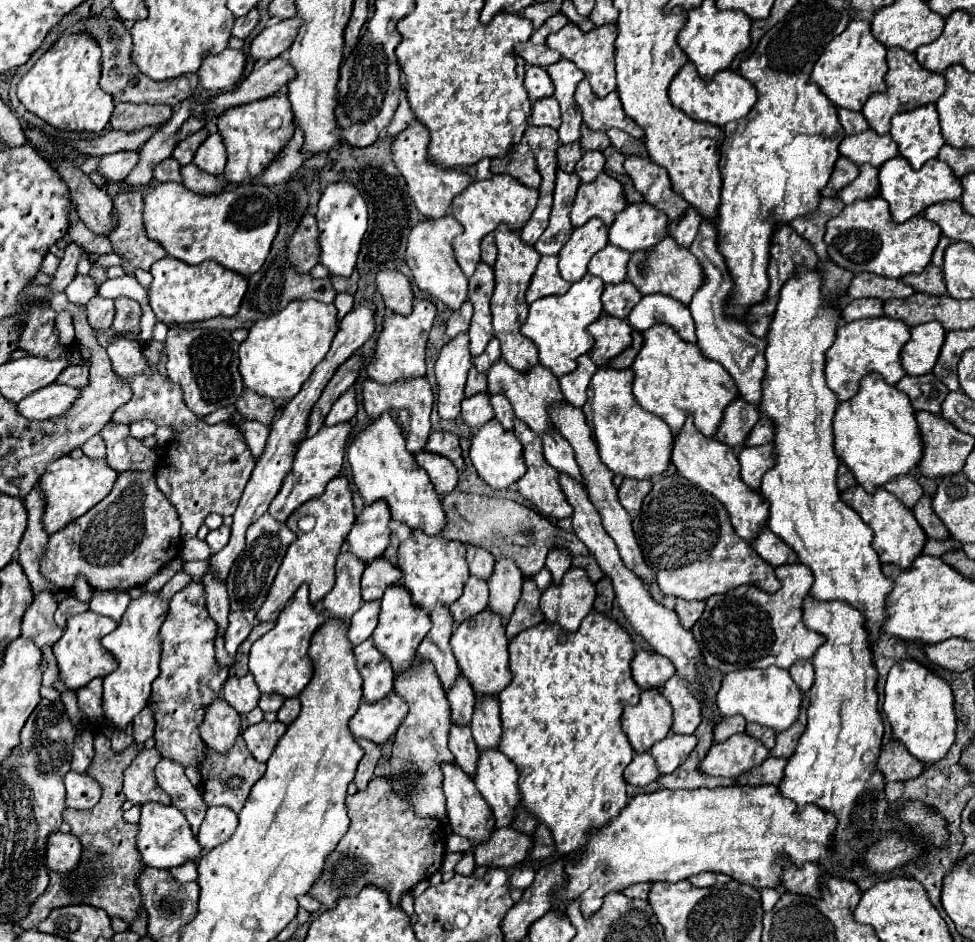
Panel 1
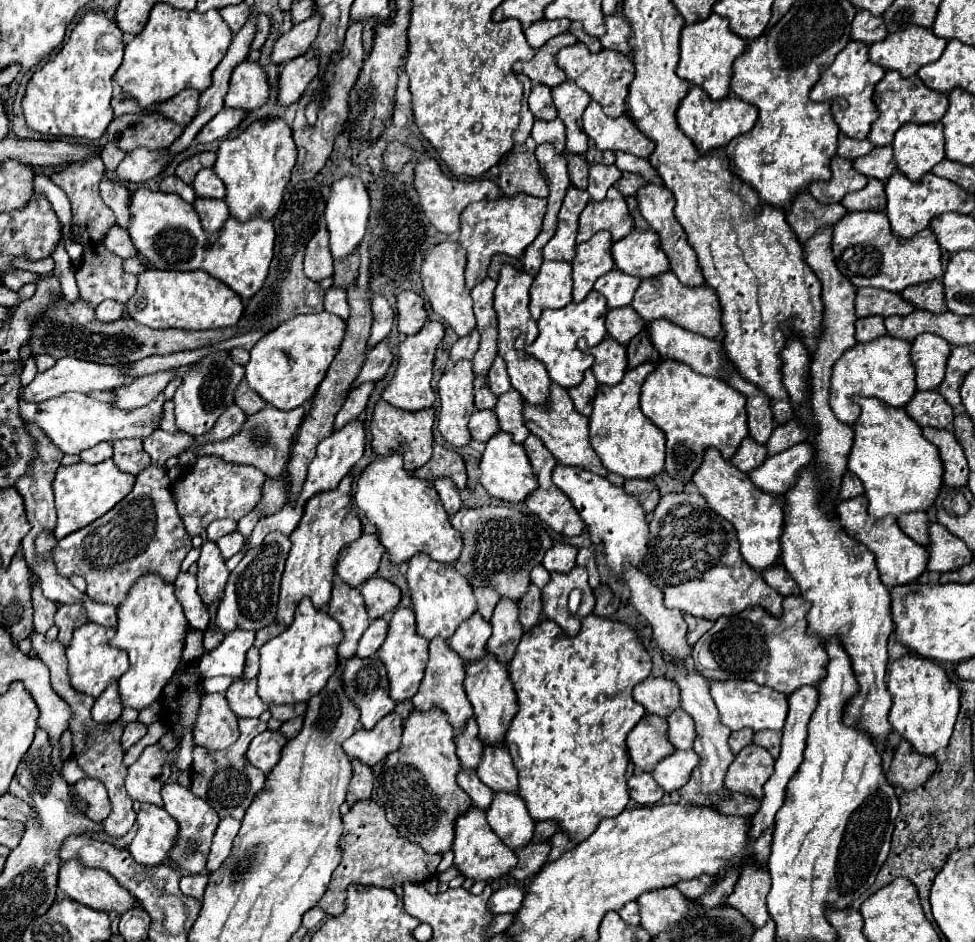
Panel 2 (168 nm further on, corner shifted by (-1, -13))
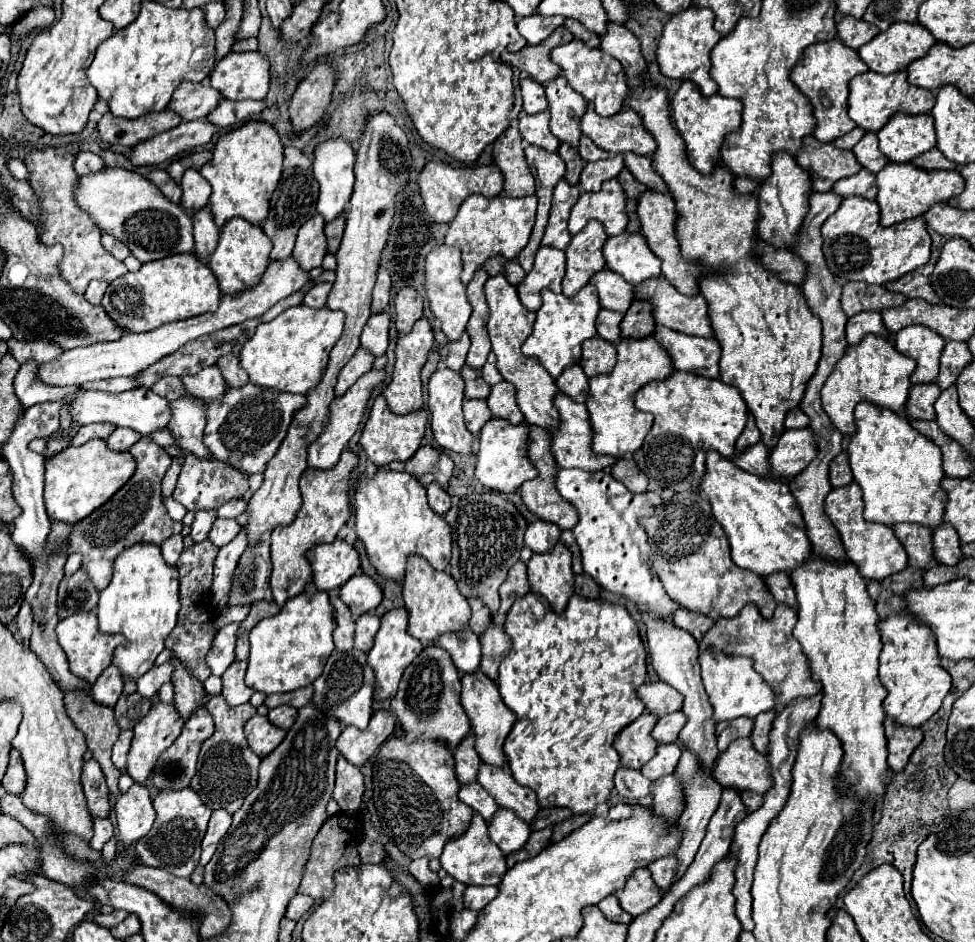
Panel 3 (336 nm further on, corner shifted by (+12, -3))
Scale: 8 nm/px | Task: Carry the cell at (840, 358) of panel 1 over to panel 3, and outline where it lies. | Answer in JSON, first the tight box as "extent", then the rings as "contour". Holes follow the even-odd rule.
{"extent":[821,311,915,435],"contour":[[[867,311],[867,313],[859,313],[859,315],[853,315],[847,319],[847,343],[849,347],[845,349],[843,357],[839,359],[839,363],[835,365],[835,369],[831,371],[831,375],[827,377],[823,389],[821,389],[821,401],[823,401],[823,411],[829,415],[829,419],[833,421],[833,425],[843,433],[843,435],[851,435],[855,431],[855,425],[853,425],[853,407],[859,403],[859,401],[871,401],[875,405],[881,405],[881,407],[887,407],[895,413],[903,413],[903,407],[905,407],[905,401],[907,401],[907,393],[909,393],[909,387],[911,387],[911,371],[915,371],[915,359],[911,357],[905,357],[901,355],[893,341],[891,339],[885,339],[889,333],[887,329],[883,327],[883,321],[881,321],[881,315],[875,313],[875,311]]]}

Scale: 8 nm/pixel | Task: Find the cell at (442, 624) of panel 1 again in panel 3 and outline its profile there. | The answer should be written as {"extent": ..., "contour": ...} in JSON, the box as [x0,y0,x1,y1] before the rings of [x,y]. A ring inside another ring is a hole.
{"extent":[391,645,469,747],"contour":[[[427,645],[423,651],[415,657],[415,661],[405,669],[403,679],[399,683],[399,691],[391,701],[391,711],[397,715],[405,735],[409,741],[417,737],[425,739],[441,739],[449,747],[455,747],[463,735],[469,735],[469,717],[465,715],[459,693],[461,693],[461,681],[459,671],[451,663],[451,657],[447,651],[443,651],[439,645]]]}

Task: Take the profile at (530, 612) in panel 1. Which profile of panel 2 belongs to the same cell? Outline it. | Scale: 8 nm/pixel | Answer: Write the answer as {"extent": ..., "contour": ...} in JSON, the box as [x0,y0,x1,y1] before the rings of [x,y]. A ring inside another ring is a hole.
{"extent":[518,585,544,631],"contour":[[[530,585],[528,591],[524,593],[524,597],[520,597],[518,609],[520,609],[520,623],[522,623],[524,631],[532,629],[532,625],[542,621],[542,617],[544,617],[542,599],[540,599],[540,589],[536,585]]]}

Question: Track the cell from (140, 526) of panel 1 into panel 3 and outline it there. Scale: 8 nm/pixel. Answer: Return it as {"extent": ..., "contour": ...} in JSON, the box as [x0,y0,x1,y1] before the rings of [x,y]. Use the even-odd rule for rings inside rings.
{"extent":[61,437,183,591],"contour":[[[141,437],[129,449],[129,453],[137,463],[137,469],[131,479],[103,507],[95,509],[91,515],[87,515],[87,519],[73,523],[67,545],[61,549],[61,553],[67,557],[71,553],[83,555],[81,569],[89,575],[97,591],[103,591],[109,585],[113,577],[113,565],[119,553],[133,547],[135,543],[161,545],[171,535],[181,533],[183,529],[183,523],[177,523],[167,515],[167,509],[161,501],[161,479],[171,465],[171,457],[149,437]]]}

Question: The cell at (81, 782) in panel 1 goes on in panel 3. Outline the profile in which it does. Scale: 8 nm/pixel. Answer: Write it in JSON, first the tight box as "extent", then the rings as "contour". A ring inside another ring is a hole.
{"extent":[81,759,109,817],"contour":[[[89,759],[83,765],[83,773],[81,773],[81,785],[87,797],[87,805],[89,805],[89,813],[91,815],[99,815],[99,817],[107,817],[109,815],[109,789],[105,785],[105,777],[103,771],[99,767],[99,763],[95,759]]]}

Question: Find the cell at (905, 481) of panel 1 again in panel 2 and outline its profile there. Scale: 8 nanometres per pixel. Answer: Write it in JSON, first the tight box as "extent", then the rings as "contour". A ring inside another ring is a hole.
{"extent":[898,513,930,547],"contour":[[[908,513],[908,515],[902,515],[898,519],[898,525],[900,529],[910,537],[914,539],[916,543],[920,543],[922,547],[928,547],[930,545],[930,535],[928,535],[928,517],[926,513]]]}

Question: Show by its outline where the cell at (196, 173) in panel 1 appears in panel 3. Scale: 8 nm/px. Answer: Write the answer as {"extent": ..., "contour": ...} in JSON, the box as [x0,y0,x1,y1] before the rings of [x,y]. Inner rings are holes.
{"extent":[193,207,219,263],"contour":[[[203,207],[193,213],[193,235],[195,235],[195,249],[197,257],[205,263],[205,257],[217,247],[219,229],[209,207]]]}

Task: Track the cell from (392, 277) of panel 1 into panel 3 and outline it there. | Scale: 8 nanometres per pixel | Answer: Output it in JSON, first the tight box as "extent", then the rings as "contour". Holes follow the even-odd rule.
{"extent":[395,287,423,333],"contour":[[[403,287],[395,297],[395,327],[397,331],[409,333],[413,323],[423,315],[423,299],[413,287]]]}

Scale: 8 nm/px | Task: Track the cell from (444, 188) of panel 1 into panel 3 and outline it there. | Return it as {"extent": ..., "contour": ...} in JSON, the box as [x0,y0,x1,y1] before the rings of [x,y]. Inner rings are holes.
{"extent":[417,161,503,223],"contour":[[[429,161],[419,177],[417,177],[417,185],[427,209],[427,215],[435,221],[435,223],[451,223],[451,219],[457,215],[459,203],[463,203],[463,199],[467,199],[473,193],[481,193],[485,197],[495,197],[501,193],[503,187],[503,175],[495,165],[489,167],[451,167],[447,163],[441,161]]]}

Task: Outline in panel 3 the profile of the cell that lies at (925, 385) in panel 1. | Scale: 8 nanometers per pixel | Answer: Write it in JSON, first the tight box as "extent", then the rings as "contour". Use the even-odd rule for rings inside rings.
{"extent":[905,383,941,419],"contour":[[[935,383],[911,385],[909,399],[905,405],[907,419],[935,419],[933,403],[937,401],[941,389]]]}

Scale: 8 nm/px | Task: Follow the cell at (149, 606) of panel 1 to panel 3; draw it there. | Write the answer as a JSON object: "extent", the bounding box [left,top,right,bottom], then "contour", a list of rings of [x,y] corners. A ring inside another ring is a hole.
{"extent":[97,543,179,681],"contour":[[[137,543],[131,549],[123,551],[115,559],[115,573],[111,583],[101,591],[99,605],[97,605],[97,619],[99,619],[99,631],[105,633],[121,633],[125,637],[125,643],[121,643],[115,649],[113,655],[113,665],[119,667],[123,679],[133,679],[137,681],[143,677],[153,665],[157,655],[165,649],[165,641],[171,635],[175,623],[177,623],[177,613],[179,613],[179,577],[177,569],[167,567],[161,557],[161,549],[151,543]]]}

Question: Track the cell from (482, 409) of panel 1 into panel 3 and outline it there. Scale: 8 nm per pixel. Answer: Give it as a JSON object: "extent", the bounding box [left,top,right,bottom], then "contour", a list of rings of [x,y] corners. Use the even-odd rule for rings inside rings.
{"extent":[463,399,493,433],"contour":[[[475,399],[475,401],[465,401],[463,403],[463,413],[465,413],[465,425],[471,433],[479,433],[481,427],[493,417],[487,401],[485,399]]]}

